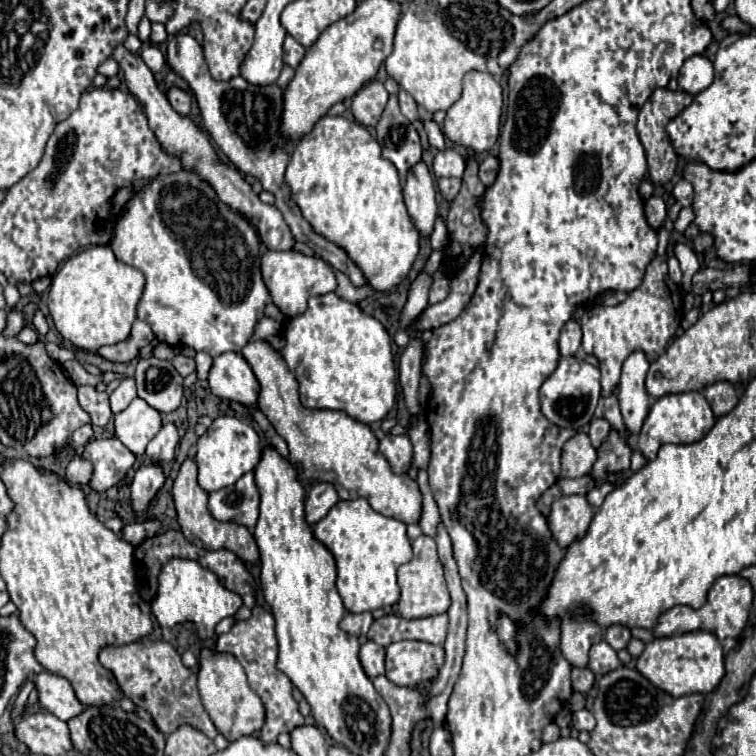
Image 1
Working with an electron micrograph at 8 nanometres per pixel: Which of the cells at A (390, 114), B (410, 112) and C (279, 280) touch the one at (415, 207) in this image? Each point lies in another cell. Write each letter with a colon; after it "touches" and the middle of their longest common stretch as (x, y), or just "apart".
A: touches (411, 169)
B: apart
C: apart

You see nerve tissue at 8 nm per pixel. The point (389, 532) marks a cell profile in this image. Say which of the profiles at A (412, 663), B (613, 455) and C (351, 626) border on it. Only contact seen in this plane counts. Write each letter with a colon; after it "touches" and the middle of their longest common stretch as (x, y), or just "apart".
A: apart
B: apart
C: touches (358, 612)

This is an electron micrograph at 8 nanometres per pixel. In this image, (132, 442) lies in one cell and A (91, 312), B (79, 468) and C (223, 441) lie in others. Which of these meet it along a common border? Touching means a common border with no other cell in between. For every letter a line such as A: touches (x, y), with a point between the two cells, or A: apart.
A: apart
B: apart
C: apart

